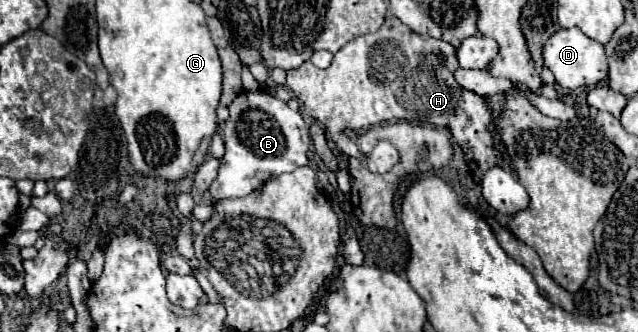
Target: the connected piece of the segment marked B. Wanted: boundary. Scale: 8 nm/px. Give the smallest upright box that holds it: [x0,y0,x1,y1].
[208,91,308,199]

